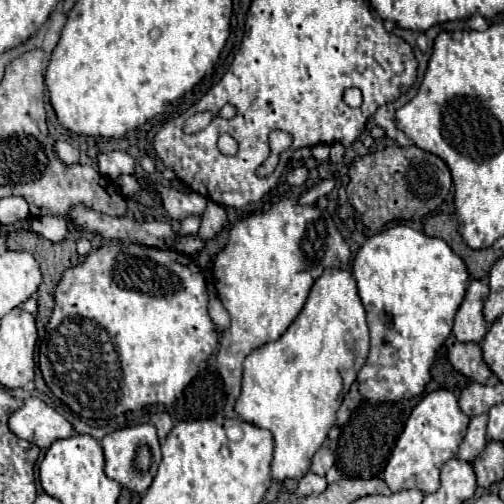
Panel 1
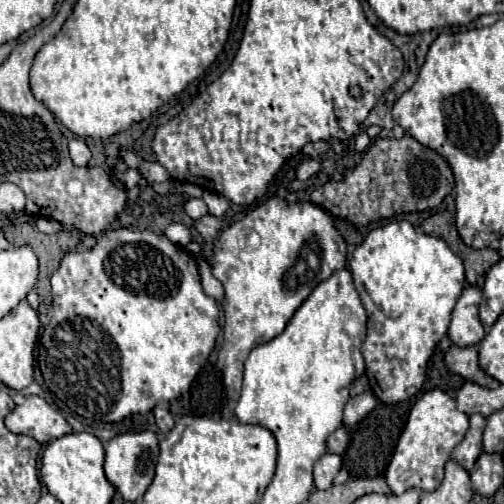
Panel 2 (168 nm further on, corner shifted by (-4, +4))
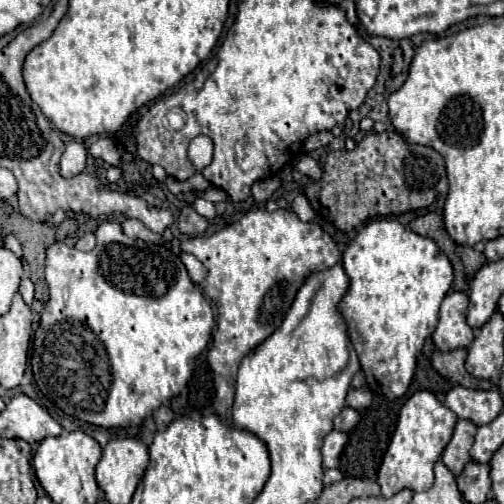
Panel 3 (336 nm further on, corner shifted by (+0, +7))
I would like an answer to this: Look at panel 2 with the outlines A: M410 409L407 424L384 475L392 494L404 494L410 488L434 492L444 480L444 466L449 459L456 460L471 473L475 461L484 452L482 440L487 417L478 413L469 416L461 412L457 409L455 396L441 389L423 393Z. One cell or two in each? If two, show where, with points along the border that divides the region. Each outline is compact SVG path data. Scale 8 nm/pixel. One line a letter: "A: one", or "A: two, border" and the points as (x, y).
A: two, border (469, 416), (468, 428), (462, 439), (452, 450), (452, 458)

